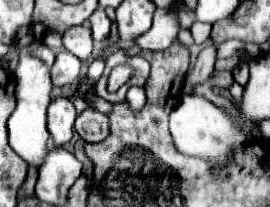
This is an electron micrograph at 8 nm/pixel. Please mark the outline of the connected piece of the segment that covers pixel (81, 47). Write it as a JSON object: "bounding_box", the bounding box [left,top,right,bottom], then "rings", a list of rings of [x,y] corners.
{"bounding_box":[63,22,93,60],"rings":[[[83,22],[81,26],[73,26],[65,30],[63,34],[63,46],[75,54],[79,60],[87,60],[93,52],[93,40],[91,40],[91,24]]]}

